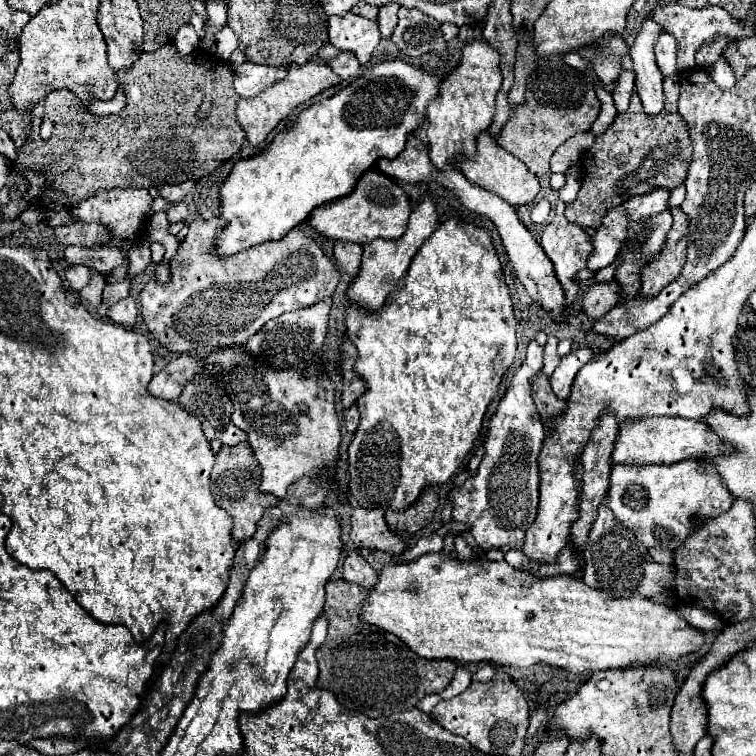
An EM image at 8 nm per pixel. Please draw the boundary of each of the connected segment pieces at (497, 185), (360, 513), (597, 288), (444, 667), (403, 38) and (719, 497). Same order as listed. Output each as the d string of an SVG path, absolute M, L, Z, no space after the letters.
M483 132L479 138L477 138L477 154L475 158L459 158L459 170L477 186L489 190L489 192L495 192L497 196L501 196L507 204L511 206L523 206L523 204L531 204L541 186L539 186L539 180L535 174L531 174L527 170L527 166L523 162L519 162L519 158L515 158L513 154L509 154L507 150L503 150L501 146L497 146L495 142L491 142L491 134Z
M353 508L351 512L351 542L361 550L381 550L399 556L405 550L403 536L391 532L383 518L383 508Z
M615 280L603 282L603 284L593 284L581 296L583 312L593 320L603 318L611 308L615 308L619 304L619 300L621 300L621 294L619 294L619 284Z
M325 610L329 632L325 644L317 650L317 686L333 692L341 706L379 718L411 710L425 694L441 694L449 686L457 668L455 660L425 660L401 640L383 640L383 634L375 626L365 624L363 628L363 620L359 616L347 616L347 612L353 610Z
M401 8L399 24L395 26L391 38L397 48L409 58L419 58L427 52L439 52L441 56L445 56L447 50L441 34L441 24L419 10Z
M683 460L677 464L615 464L611 470L611 484L607 492L607 506L613 510L615 518L635 532L637 540L647 548L659 546L667 550L677 550L687 534L693 530L693 516L713 518L727 512L733 504L731 492L721 482L717 468L707 460Z

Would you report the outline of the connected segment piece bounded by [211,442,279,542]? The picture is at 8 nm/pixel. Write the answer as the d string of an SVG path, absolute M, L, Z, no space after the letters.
M239 442L237 446L223 446L217 454L217 462L211 472L211 490L215 496L215 504L219 504L223 510L227 510L233 516L233 540L249 540L255 534L255 526L263 512L279 498L273 494L263 494L259 490L259 464L255 462L255 456L251 454L251 448L247 442Z

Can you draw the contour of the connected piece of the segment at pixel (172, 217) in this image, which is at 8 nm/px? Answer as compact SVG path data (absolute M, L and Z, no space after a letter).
M183 202L173 204L173 206L167 210L169 222L185 222L187 216L189 216L189 208L187 208L187 204L183 204Z

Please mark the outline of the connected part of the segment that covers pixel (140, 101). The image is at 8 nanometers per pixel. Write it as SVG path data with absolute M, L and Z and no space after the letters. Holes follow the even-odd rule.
M167 44L155 52L141 52L137 62L127 70L115 72L119 88L125 92L127 106L117 116L91 116L71 90L53 90L33 106L33 130L31 140L17 150L17 160L11 162L11 172L5 188L9 190L9 202L1 206L3 220L15 220L27 208L43 210L43 204L57 202L65 208L73 208L79 200L89 198L99 188L159 188L165 184L179 184L185 180L217 182L227 178L229 168L235 164L241 144L245 140L243 128L237 124L235 106L239 94L233 88L233 70L229 62L195 50L191 56L175 54L175 46ZM203 98L211 98L211 114L207 120L197 118L197 108ZM43 118L51 118L55 128L49 140L41 140L39 126ZM23 176L27 188L19 188L15 178Z

